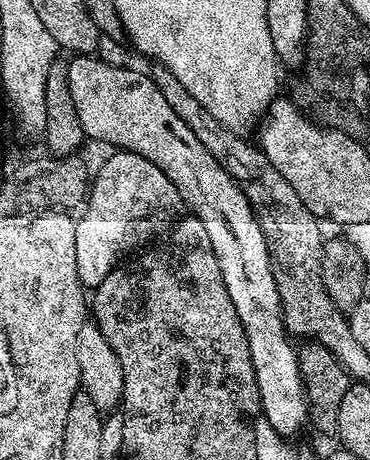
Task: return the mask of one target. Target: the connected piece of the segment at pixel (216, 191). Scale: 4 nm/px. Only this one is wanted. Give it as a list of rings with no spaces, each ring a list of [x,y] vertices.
[[[74,54],[68,60],[68,64],[67,85],[71,85],[75,113],[79,113],[79,125],[83,125],[86,136],[90,140],[98,139],[101,143],[110,143],[110,148],[147,157],[151,165],[159,165],[159,169],[167,173],[171,185],[179,189],[179,197],[185,202],[192,218],[203,221],[203,229],[207,229],[207,237],[211,237],[211,249],[215,249],[215,257],[223,273],[223,285],[227,285],[227,293],[231,293],[231,305],[235,305],[235,313],[239,313],[239,321],[243,321],[243,329],[247,333],[247,345],[251,349],[251,365],[255,365],[255,381],[259,385],[263,417],[272,425],[278,436],[289,437],[285,435],[299,434],[309,423],[309,400],[305,398],[305,385],[301,380],[297,347],[289,332],[285,330],[279,289],[275,289],[273,266],[269,260],[263,229],[259,229],[259,221],[253,216],[253,210],[243,189],[239,189],[239,185],[229,176],[227,169],[223,169],[223,165],[219,165],[219,161],[215,161],[215,157],[207,153],[206,147],[198,141],[195,133],[187,129],[187,121],[181,120],[175,109],[167,105],[163,93],[159,93],[155,81],[146,72],[144,75],[133,67],[107,65],[92,54]]]

